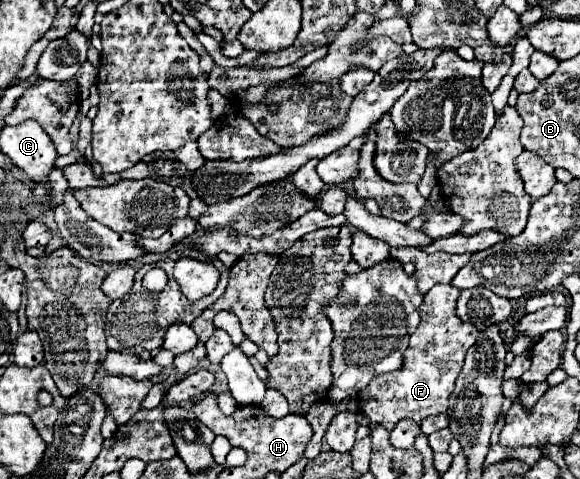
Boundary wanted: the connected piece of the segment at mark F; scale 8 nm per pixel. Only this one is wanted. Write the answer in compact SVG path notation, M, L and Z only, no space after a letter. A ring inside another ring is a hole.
M435 285L425 297L419 309L421 323L411 335L409 347L403 353L401 369L375 377L359 393L361 411L371 419L371 425L383 425L391 431L397 419L411 417L413 421L423 421L429 415L439 415L447 411L449 395L455 389L455 379L463 367L467 349L477 341L477 331L469 323L463 323L455 315L459 291L453 285Z

